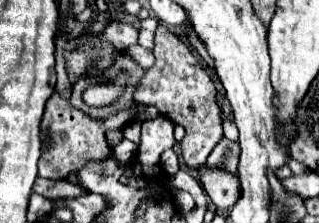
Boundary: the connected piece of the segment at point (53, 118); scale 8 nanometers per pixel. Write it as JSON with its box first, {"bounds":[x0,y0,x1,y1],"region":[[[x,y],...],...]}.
{"bounds":[39,89,135,179],"region":[[[57,89],[45,105],[41,119],[41,159],[39,159],[39,177],[47,179],[65,179],[69,173],[77,171],[89,159],[103,159],[109,153],[105,133],[111,129],[123,129],[135,121],[135,109],[123,109],[111,113],[103,119],[93,119],[87,113],[71,107],[69,99],[63,99]]]}

